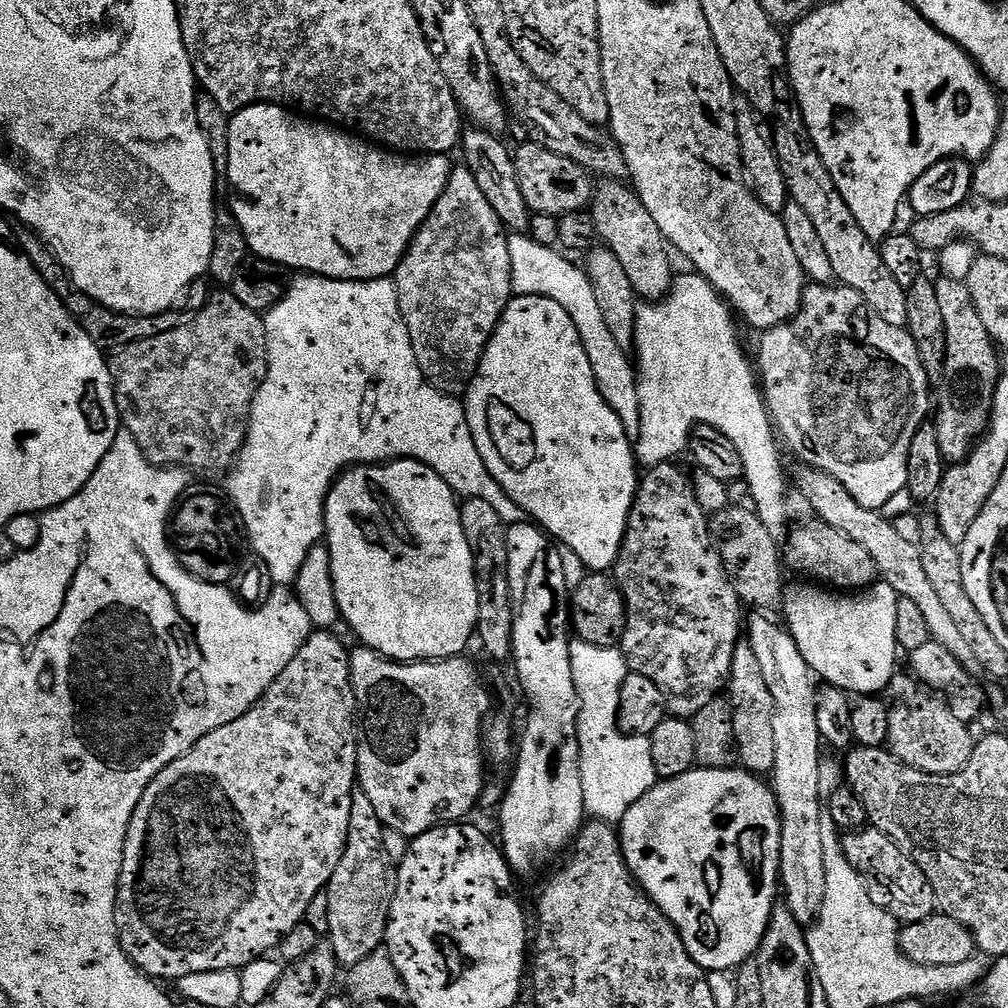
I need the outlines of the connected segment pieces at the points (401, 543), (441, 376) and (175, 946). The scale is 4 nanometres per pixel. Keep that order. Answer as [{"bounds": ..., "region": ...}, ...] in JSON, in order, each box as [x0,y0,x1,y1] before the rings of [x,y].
[{"bounds":[324,460,478,662],"region":[[[390,460],[383,466],[361,464],[341,472],[328,491],[324,503],[324,535],[330,554],[330,570],[333,572],[334,594],[337,596],[340,620],[352,627],[359,643],[366,648],[373,648],[385,660],[401,662],[427,662],[430,660],[448,660],[451,656],[464,656],[468,643],[476,636],[478,622],[478,590],[474,574],[474,558],[470,542],[462,530],[460,504],[455,492],[430,466],[417,460]]]},{"bounds":[395,166,514,398],"region":[[[456,166],[446,182],[446,190],[442,190],[442,198],[434,202],[434,210],[430,210],[426,222],[416,231],[395,270],[398,306],[410,330],[414,358],[418,358],[418,366],[429,384],[439,392],[457,398],[465,395],[508,301],[514,295],[508,238],[509,233],[498,214],[494,214],[494,206],[486,202],[486,194],[482,194],[482,186],[478,186],[474,174],[467,166]]]},{"bounds":[116,630,358,982],"region":[[[316,630],[312,635],[304,641],[302,650],[298,650],[298,654],[292,661],[290,666],[286,666],[286,670],[282,670],[282,674],[278,674],[278,678],[270,686],[270,690],[266,690],[266,694],[257,702],[250,710],[246,710],[246,714],[242,714],[242,718],[234,718],[234,722],[226,722],[226,726],[214,730],[214,734],[206,734],[206,738],[202,738],[190,750],[186,750],[186,754],[182,754],[182,758],[178,758],[174,762],[170,762],[170,766],[166,766],[166,770],[162,770],[150,782],[150,786],[146,786],[146,790],[142,794],[142,798],[138,802],[138,806],[134,810],[134,814],[130,818],[130,826],[126,834],[126,846],[124,847],[124,861],[122,862],[122,870],[120,871],[120,881],[118,882],[118,890],[116,891],[116,928],[120,932],[120,945],[124,953],[134,961],[143,972],[151,976],[157,982],[175,982],[186,978],[186,974],[202,974],[206,970],[237,970],[244,968],[250,962],[267,957],[271,950],[279,949],[280,940],[286,934],[290,934],[290,930],[294,930],[294,926],[298,926],[307,914],[307,907],[314,897],[322,891],[325,891],[330,882],[330,878],[334,874],[334,870],[338,870],[338,862],[342,862],[342,854],[346,850],[346,842],[348,841],[348,831],[350,830],[350,806],[352,805],[352,794],[357,791],[358,777],[356,775],[356,738],[358,735],[356,695],[352,689],[352,675],[350,674],[350,666],[348,658],[349,649],[344,649],[344,644],[331,631]]]}]

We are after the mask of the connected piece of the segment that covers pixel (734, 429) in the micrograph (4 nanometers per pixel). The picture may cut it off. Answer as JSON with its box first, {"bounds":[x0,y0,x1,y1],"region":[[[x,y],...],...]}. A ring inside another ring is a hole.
{"bounds":[634,275,789,537],"region":[[[677,275],[672,289],[664,299],[641,303],[636,310],[634,367],[640,407],[640,434],[634,440],[636,459],[645,469],[669,463],[680,451],[688,448],[688,438],[697,424],[714,426],[714,430],[726,434],[726,438],[734,442],[742,458],[743,483],[748,484],[748,492],[752,495],[751,507],[772,536],[783,537],[789,524],[788,500],[784,497],[784,464],[780,461],[781,445],[774,435],[772,417],[768,415],[761,389],[758,387],[753,361],[752,364],[748,361],[738,337],[724,336],[724,324],[720,320],[710,321],[708,332],[688,332],[688,328],[696,324],[695,318],[688,316],[688,312],[693,312],[704,320],[712,316],[712,300],[708,297],[710,285],[707,280],[692,276]]]}

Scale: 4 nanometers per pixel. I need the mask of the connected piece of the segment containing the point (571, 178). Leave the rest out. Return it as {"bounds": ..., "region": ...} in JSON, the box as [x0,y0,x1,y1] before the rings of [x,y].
{"bounds":[515,142,594,218],"region":[[[527,142],[520,149],[515,149],[518,190],[526,198],[526,206],[533,214],[550,214],[557,218],[587,209],[594,195],[593,177],[578,162],[546,150],[544,144]]]}

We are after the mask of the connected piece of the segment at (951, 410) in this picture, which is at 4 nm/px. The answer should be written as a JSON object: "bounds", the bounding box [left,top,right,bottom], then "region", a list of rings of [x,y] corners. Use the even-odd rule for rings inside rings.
{"bounds":[934,278,1002,462],"region":[[[940,278],[935,285],[942,318],[946,322],[946,362],[944,379],[938,384],[940,397],[934,400],[934,423],[938,430],[938,446],[942,446],[945,461],[959,462],[971,454],[977,440],[988,431],[1002,361],[996,357],[997,345],[990,338],[986,326],[982,326],[982,318],[978,318],[967,283]]]}

